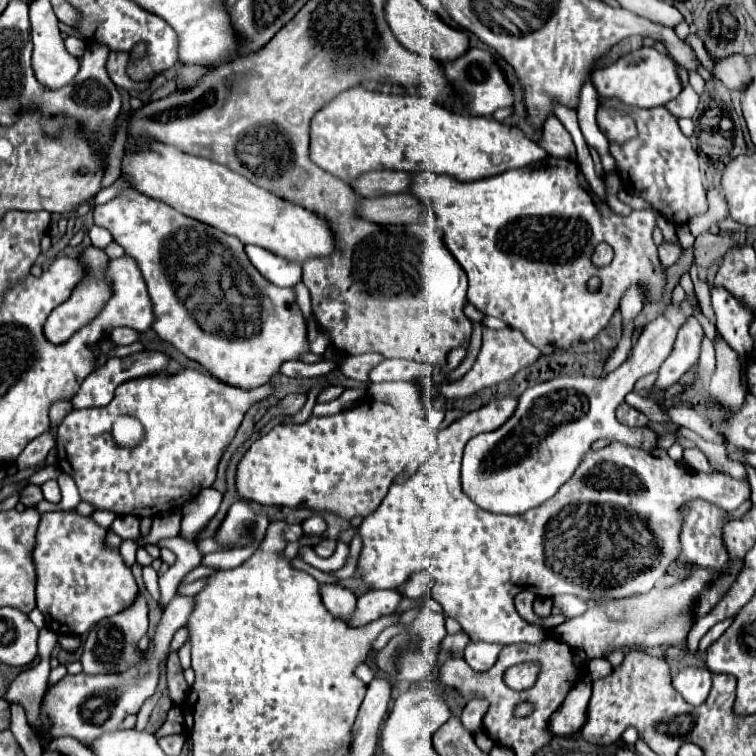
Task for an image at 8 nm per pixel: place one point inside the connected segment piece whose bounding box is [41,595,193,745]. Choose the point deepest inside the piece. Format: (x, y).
(83, 706)

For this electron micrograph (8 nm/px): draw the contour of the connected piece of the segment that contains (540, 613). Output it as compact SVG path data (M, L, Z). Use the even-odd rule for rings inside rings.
M537 597L535 603L533 603L533 611L535 611L537 617L549 617L551 615L551 607L553 607L553 601L545 599L545 597Z

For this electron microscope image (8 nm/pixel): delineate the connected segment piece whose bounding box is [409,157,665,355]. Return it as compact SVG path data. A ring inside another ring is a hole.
M545 157L545 161L537 165L469 183L427 171L413 173L409 193L427 207L425 223L441 231L441 239L449 253L467 273L467 301L481 313L499 317L507 325L519 329L543 355L571 347L575 341L593 339L609 323L615 309L619 309L621 295L631 283L645 285L647 297L653 301L659 301L665 291L665 269L661 267L657 247L651 239L657 227L655 211L633 211L629 217L615 215L595 197L579 165L571 159ZM601 241L613 247L615 257L611 265L593 269L589 257L593 247ZM593 275L601 279L597 291L587 289L587 281Z

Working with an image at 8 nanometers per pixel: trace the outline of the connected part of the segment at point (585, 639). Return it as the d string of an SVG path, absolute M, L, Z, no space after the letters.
M697 569L689 579L685 579L679 585L673 585L669 589L657 589L654 587L649 593L636 595L624 599L609 599L603 597L599 601L586 601L589 607L583 615L559 625L555 633L559 639L563 639L571 647L581 647L589 659L593 657L605 657L607 651L621 647L657 647L657 645L685 645L687 635L695 621L689 621L689 617L679 617L675 609L683 607L689 609L693 605L693 597L713 581L713 577L721 575L721 571L709 571L709 569Z

